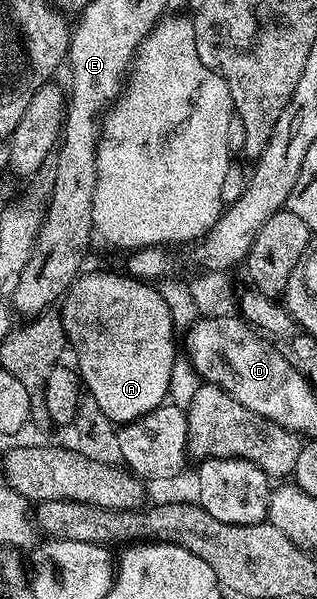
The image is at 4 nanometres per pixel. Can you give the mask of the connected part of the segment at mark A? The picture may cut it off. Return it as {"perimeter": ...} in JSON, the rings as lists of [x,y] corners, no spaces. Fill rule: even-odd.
{"perimeter":[[[83,271],[75,277],[60,301],[62,326],[69,348],[72,353],[74,349],[74,357],[78,360],[78,376],[82,378],[89,397],[96,399],[96,407],[100,407],[104,415],[108,415],[108,419],[115,423],[134,421],[145,413],[151,413],[167,400],[176,360],[176,326],[168,303],[161,297],[160,289],[149,280],[122,275]]]}

